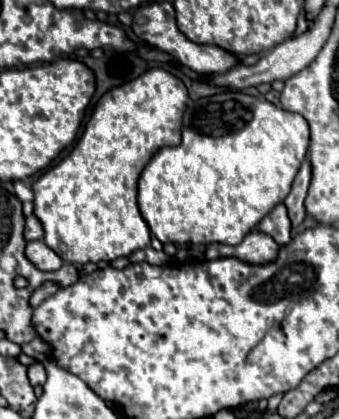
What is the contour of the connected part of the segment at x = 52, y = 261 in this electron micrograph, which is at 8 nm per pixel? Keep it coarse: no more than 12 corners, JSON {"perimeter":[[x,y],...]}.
{"perimeter":[[27,242],[27,258],[39,270],[59,270],[63,260],[43,242]]}

